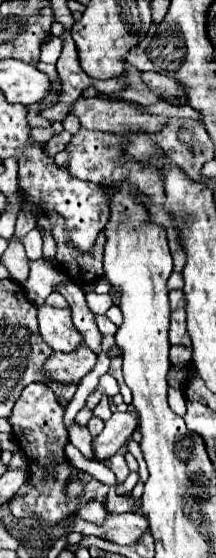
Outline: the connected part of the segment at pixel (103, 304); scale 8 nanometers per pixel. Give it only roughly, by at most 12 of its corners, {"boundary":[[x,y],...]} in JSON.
{"boundary":[[87,294],[93,314],[105,314],[113,300],[109,294]]}

